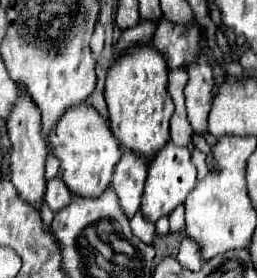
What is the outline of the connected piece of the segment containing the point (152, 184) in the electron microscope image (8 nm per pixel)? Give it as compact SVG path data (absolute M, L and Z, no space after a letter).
M168 142L152 158L152 162L148 166L148 176L146 176L146 184L144 184L140 212L144 214L146 220L156 222L160 216L170 214L178 204L182 204L186 200L186 196L190 194L190 190L194 188L194 184L196 184L196 168L190 160L188 148L180 148L180 146L174 146L172 142Z

